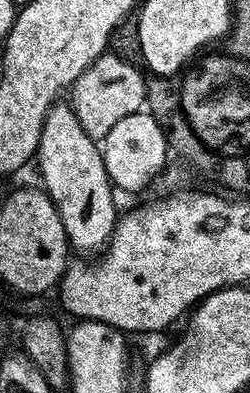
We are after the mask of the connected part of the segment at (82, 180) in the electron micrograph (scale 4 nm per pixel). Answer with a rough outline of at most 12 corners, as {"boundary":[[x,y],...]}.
{"boundary":[[65,101],[44,120],[41,185],[71,247],[105,251],[120,210],[99,143]]}

